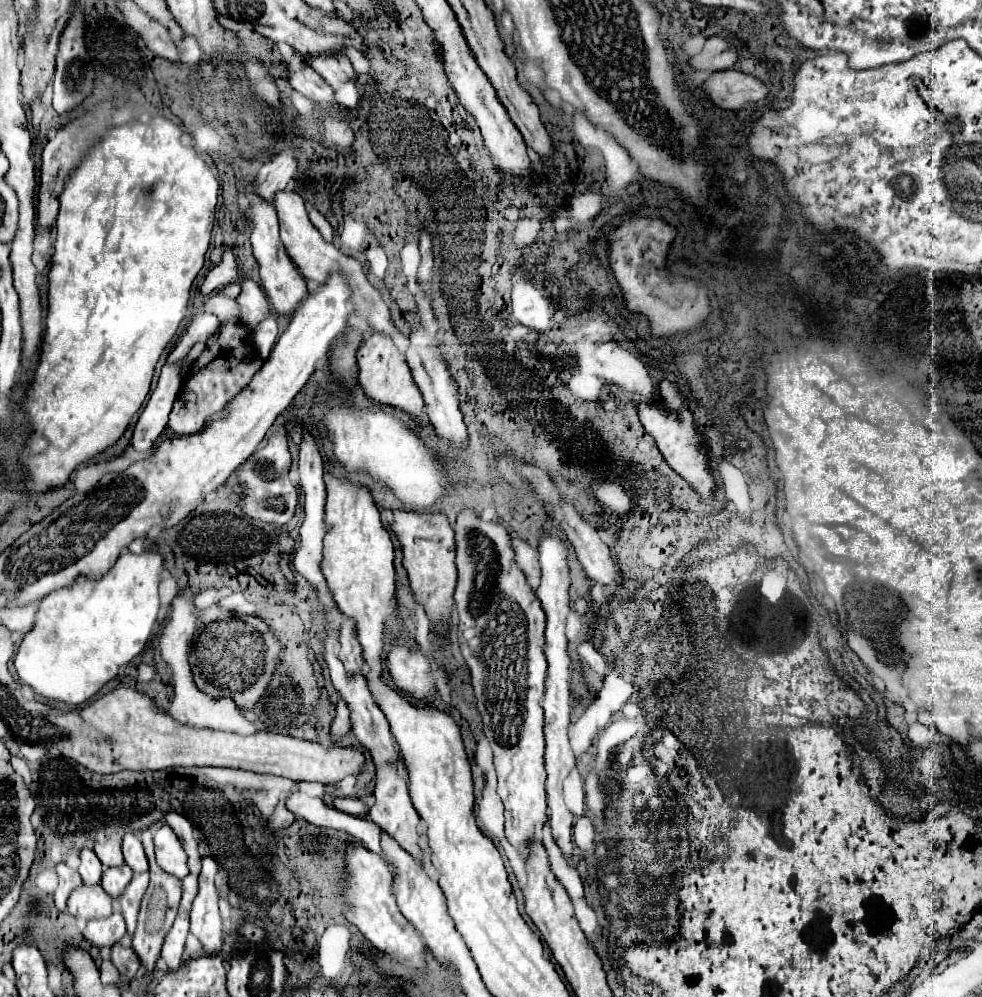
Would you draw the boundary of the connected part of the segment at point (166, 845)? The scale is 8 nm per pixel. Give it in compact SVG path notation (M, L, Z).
M162 825L156 835L154 835L154 843L156 843L156 863L170 875L182 879L186 877L188 865L186 865L186 851L182 849L180 839L176 837L176 833L168 827Z

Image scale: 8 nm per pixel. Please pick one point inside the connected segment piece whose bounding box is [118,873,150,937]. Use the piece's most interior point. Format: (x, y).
(130, 901)

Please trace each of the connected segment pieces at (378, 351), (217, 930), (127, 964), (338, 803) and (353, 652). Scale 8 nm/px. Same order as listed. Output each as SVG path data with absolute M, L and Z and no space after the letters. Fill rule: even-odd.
M372 335L362 349L358 351L358 367L360 367L360 375L358 375L358 383L364 389L366 397L372 403L378 405L390 405L390 407L398 407L404 413L416 417L418 423L424 423L424 399L420 389L412 383L412 371L404 359L404 355L396 349L396 345L382 335Z
M204 857L200 873L200 891L192 903L190 933L196 935L208 953L222 949L222 917L218 909L218 891L214 887L214 875L218 863L212 857Z
M116 943L112 947L112 957L110 959L112 959L114 967L118 969L118 973L122 977L126 977L126 981L132 981L134 975L136 975L136 971L140 969L138 957L136 957L136 953L134 953L132 947L124 947L124 945Z
M334 797L332 805L344 813L356 813L356 815L366 815L368 805L362 799L346 799L346 797Z
M344 617L342 629L340 629L340 653L338 659L342 661L346 675L358 675L364 671L364 659L362 659L362 647L356 639L354 631L354 621L350 617Z

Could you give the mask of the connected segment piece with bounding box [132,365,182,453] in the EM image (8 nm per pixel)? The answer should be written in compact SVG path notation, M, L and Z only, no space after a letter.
M164 365L158 379L158 385L154 393L148 399L148 405L144 407L136 427L132 445L136 451L148 451L154 447L158 435L164 431L168 423L168 415L172 411L172 403L180 391L182 377L180 377L180 365Z

